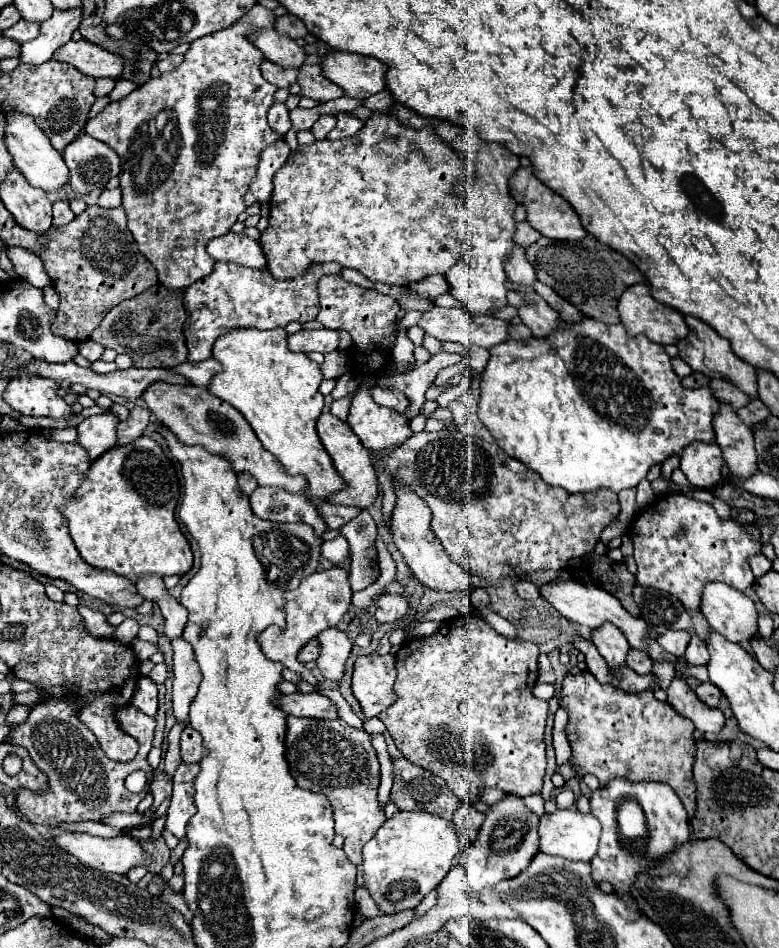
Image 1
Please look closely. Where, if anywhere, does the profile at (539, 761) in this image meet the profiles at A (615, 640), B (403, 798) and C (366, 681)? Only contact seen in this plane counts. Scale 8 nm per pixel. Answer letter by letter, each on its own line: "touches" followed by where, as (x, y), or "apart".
A: apart
B: touches (435, 775)
C: touches (393, 687)

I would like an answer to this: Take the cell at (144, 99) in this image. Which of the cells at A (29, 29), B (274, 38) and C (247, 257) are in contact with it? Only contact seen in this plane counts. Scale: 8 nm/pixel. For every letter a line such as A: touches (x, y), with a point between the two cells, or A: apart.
A: apart
B: touches (256, 45)
C: touches (212, 239)

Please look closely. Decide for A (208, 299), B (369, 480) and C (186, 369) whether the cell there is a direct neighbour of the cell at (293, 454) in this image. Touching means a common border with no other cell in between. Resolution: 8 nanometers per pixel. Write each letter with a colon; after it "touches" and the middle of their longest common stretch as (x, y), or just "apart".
A: touches (243, 327)
B: touches (329, 458)
C: touches (215, 372)

